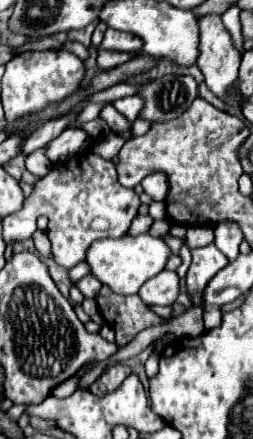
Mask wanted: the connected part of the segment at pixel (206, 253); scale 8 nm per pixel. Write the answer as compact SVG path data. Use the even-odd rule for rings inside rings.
M205 245L205 247L193 249L193 261L191 261L189 271L187 271L187 287L191 293L193 305L201 305L201 293L203 293L205 285L227 263L229 263L227 255L221 253L215 245Z

